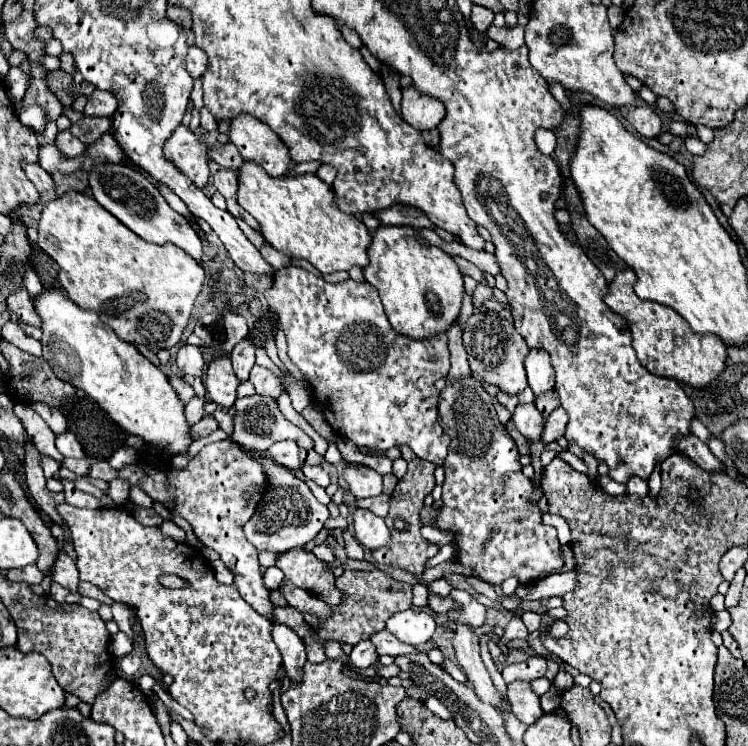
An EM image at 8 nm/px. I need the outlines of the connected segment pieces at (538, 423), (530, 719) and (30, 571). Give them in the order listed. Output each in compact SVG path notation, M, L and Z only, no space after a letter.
M517 405L513 415L511 415L511 421L515 423L515 427L531 441L539 441L541 439L541 433L543 433L543 417L541 413L535 409L535 405Z
M527 681L509 683L507 693L509 693L513 713L521 723L533 725L543 715L541 705L539 705L539 695L531 689L531 685Z
M27 565L25 569L9 569L7 579L9 581L27 581L31 585L37 585L43 581L43 573L37 569L37 565Z

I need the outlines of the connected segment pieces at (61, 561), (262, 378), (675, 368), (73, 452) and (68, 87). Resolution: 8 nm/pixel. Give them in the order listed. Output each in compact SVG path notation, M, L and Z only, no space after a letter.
M65 551L57 553L57 559L53 563L53 569L49 571L49 577L71 591L77 591L77 583L79 583L77 567L75 567L75 561Z
M255 365L251 369L249 381L255 385L259 395L267 395L267 397L273 397L273 399L277 399L281 395L281 381L279 381L279 377L275 373L271 373L269 369L265 369L265 367Z
M625 269L625 271L621 271L621 273L617 273L617 277L609 283L609 291L607 291L607 295L605 295L605 303L607 303L607 307L611 309L611 311L615 311L617 315L621 315L621 317L625 317L627 319L627 323L629 323L629 331L631 331L631 335L633 335L633 349L637 351L637 357L639 357L639 361L641 361L641 365L643 367L647 367L647 371L649 373L653 373L653 375L661 375L661 377L671 377L671 379L675 379L675 381L679 381L679 383L687 383L687 385L691 385L691 387L699 387L699 385L707 385L709 381L713 381L713 379L717 379L717 375L723 371L723 367L725 367L725 359L727 359L727 345L717 337L717 335L699 335L699 333L695 333L691 327L689 327L689 323L685 323L683 321L683 317L679 315L679 313L675 313L671 307L663 307L663 305L659 305L659 303L649 303L649 301L641 301L637 295L635 295L635 291L633 291L633 285L635 285L635 281L637 281L637 277L635 277L635 273L633 273L633 269Z
M65 431L65 433L55 435L55 445L57 445L57 449L59 449L65 457L77 457L77 459L79 459L79 457L85 457L79 441L75 439L75 435L73 435L71 431Z
M59 69L47 71L47 85L53 91L53 95L61 101L63 107L71 107L73 101L77 99L75 81L73 81L73 77L69 73L63 73Z

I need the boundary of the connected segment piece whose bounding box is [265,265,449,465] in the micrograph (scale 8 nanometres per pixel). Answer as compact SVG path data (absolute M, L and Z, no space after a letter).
M283 267L273 275L273 287L265 291L265 299L279 315L281 329L287 337L287 353L301 369L313 389L315 403L321 407L329 425L341 437L353 441L359 449L387 451L397 445L409 445L419 459L443 465L449 437L439 425L435 381L449 373L447 335L437 333L431 339L411 339L393 331L383 313L383 303L369 283L347 279L343 283L327 283L301 267Z

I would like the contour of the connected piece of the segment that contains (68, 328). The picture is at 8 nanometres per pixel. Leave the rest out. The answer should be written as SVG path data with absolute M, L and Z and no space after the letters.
M45 289L35 299L35 309L43 321L43 357L59 379L83 389L125 433L143 439L157 451L169 451L171 455L185 455L189 451L193 439L191 425L185 419L185 405L159 367L145 359L131 343L121 341L95 313L69 301L61 289Z

